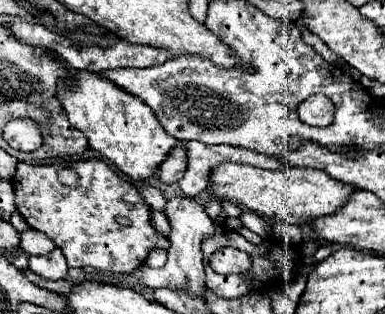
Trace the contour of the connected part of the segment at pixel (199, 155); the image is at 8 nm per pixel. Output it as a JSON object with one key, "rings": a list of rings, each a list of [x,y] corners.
{"rings":[[[186,141],[184,145],[188,149],[188,169],[180,181],[180,187],[186,197],[196,197],[200,191],[204,191],[210,185],[210,169],[226,161],[260,169],[288,169],[288,165],[284,165],[280,159],[252,153],[242,147],[204,145],[198,141]]]}

